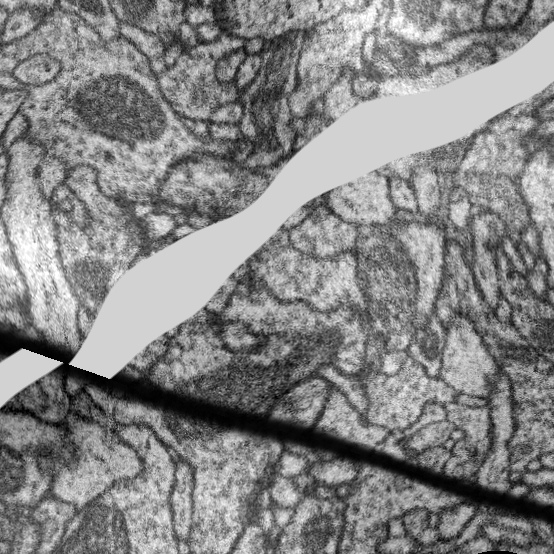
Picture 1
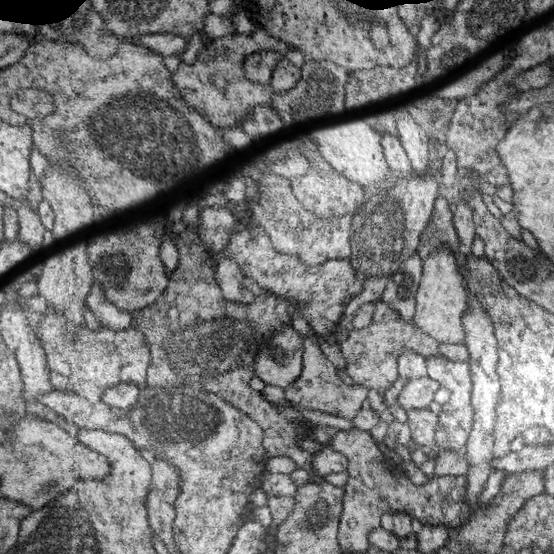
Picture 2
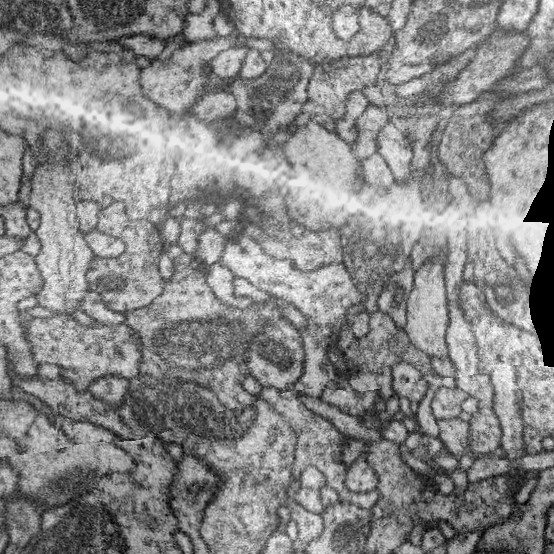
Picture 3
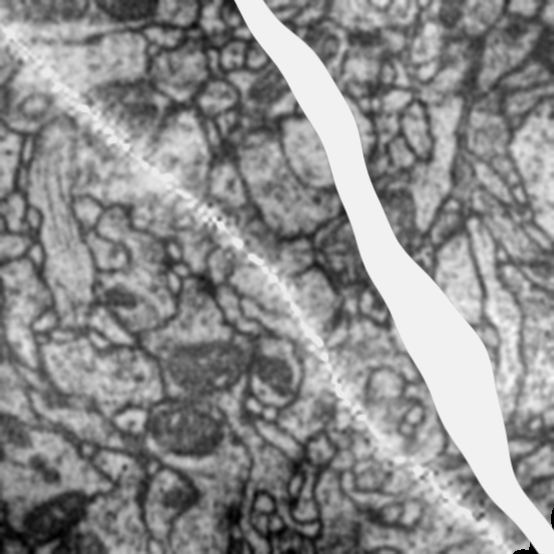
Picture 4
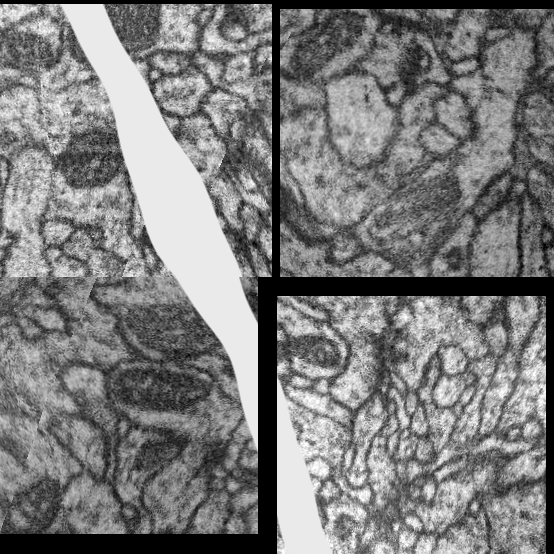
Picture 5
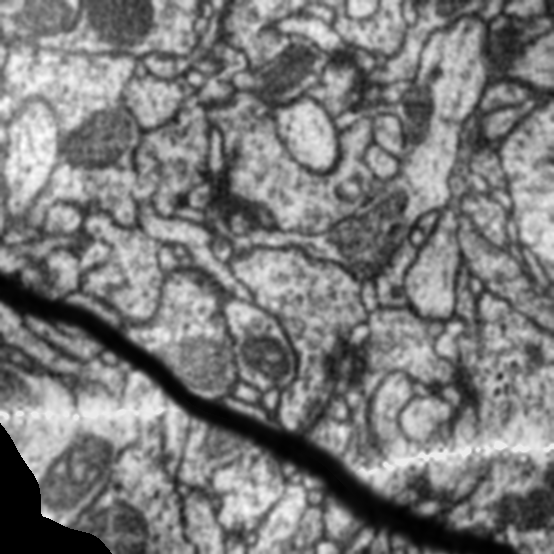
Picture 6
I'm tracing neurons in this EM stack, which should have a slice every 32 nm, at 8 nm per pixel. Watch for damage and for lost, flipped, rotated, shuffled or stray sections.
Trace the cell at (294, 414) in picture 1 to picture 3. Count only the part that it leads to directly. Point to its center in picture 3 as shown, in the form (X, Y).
(276, 357)

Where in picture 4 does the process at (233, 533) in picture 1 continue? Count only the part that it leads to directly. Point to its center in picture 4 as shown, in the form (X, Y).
(199, 442)

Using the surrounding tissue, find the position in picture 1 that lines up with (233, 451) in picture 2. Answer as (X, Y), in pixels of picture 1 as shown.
(247, 445)

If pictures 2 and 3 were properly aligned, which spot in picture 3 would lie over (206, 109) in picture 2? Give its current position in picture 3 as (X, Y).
(169, 99)

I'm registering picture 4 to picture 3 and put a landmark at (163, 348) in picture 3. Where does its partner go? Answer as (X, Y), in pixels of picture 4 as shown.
(180, 373)

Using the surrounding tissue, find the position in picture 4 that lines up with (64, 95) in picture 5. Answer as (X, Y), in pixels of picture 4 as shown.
(82, 48)

